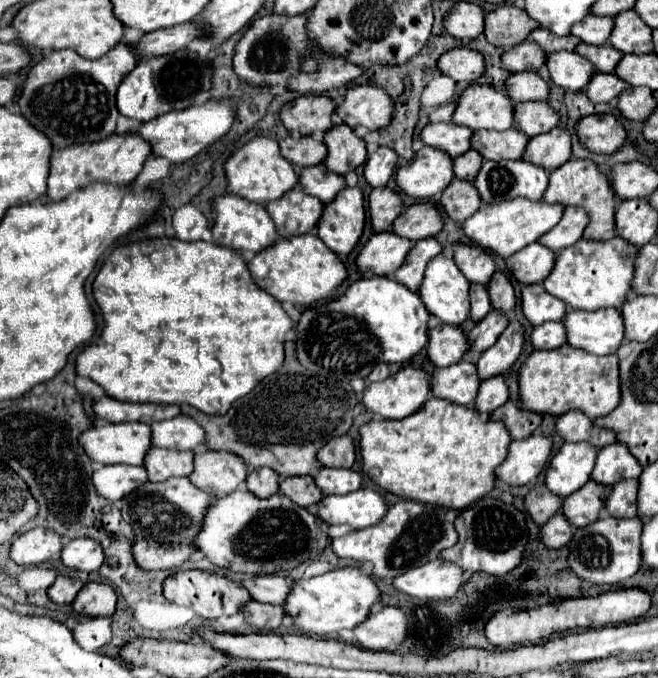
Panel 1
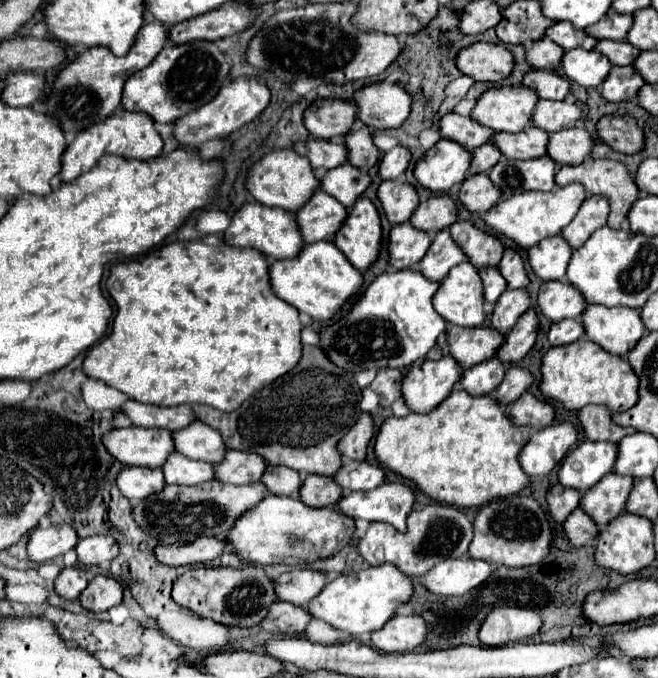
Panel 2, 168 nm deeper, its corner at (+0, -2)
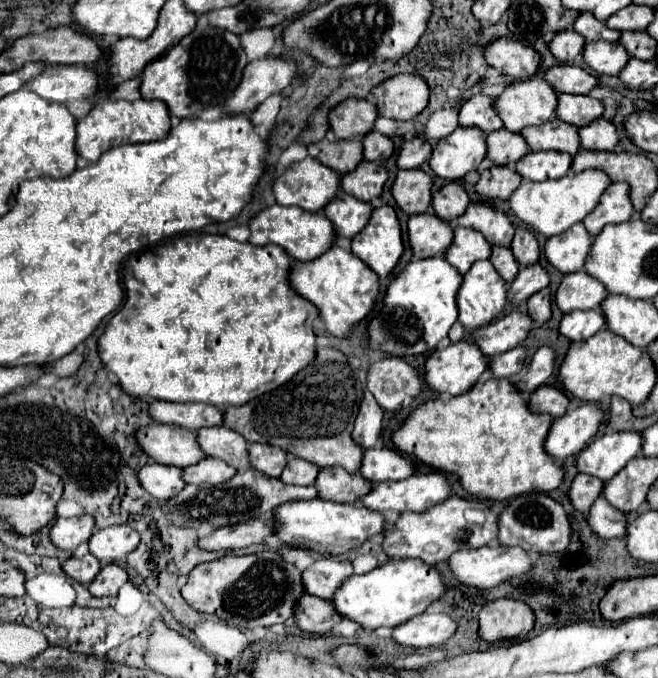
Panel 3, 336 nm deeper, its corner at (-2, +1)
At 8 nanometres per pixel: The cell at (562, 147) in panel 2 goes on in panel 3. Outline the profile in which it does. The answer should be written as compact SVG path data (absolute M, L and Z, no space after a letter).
M597 119L581 127L577 133L581 139L581 149L587 149L587 151L613 151L613 147L619 141L613 123L605 119Z

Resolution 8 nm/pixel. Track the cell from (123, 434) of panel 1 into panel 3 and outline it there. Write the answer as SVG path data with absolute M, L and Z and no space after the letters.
M147 425L135 433L141 449L161 465L189 467L205 457L195 441L195 433L177 425Z

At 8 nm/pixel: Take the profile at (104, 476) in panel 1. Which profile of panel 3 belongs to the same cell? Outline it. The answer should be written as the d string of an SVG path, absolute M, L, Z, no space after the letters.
M159 463L143 465L137 473L137 479L139 479L141 487L155 499L169 499L185 487L185 483L181 479L181 469L169 467L169 465L159 465Z

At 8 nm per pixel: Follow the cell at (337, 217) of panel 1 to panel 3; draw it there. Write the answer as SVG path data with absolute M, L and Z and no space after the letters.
M375 207L365 231L351 239L351 249L379 277L387 277L403 253L401 227L393 207Z

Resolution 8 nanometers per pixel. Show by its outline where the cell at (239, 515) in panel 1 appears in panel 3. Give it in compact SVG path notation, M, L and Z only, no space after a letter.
M309 499L309 501L289 501L279 505L277 511L271 513L277 529L275 535L283 545L301 547L315 551L319 555L341 555L349 549L363 545L367 537L381 533L385 529L383 515L377 511L369 511L361 505L347 505L347 503L333 503L325 499Z

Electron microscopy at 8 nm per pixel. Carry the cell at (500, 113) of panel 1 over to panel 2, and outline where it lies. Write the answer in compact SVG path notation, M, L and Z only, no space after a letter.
M505 84L483 92L471 116L479 120L479 124L501 128L497 132L521 132L531 122L537 102L539 96L535 90Z

